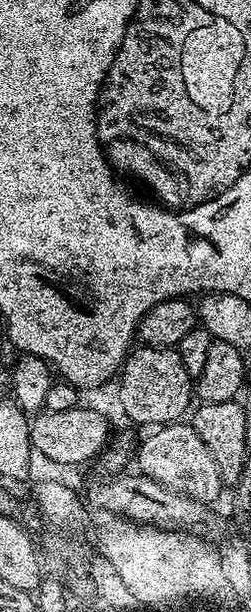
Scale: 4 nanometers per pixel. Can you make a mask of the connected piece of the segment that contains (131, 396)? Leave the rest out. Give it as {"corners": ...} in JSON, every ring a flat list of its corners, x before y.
{"corners":[[151,345,132,348,131,352,127,354,127,360,123,362,122,369,120,369,117,374,117,382,118,381,119,405,123,408,124,415,127,416,129,420,136,421,139,425,151,425,147,427,170,425,178,422,180,418,182,418,179,416,181,416,183,412,186,414,188,410,192,408,193,378,189,371,185,369,178,348,154,349]]}

